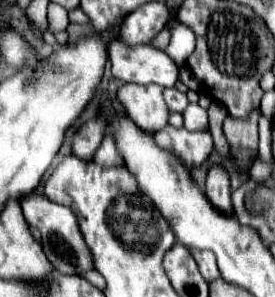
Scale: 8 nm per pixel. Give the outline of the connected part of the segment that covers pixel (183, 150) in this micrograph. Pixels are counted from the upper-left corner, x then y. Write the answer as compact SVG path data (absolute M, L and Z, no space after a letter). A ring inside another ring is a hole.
M172 125L154 133L154 137L160 147L176 151L178 157L188 163L188 167L202 165L208 159L208 155L212 153L212 145L214 145L210 133L204 133L204 131L192 133L184 127L176 129Z

